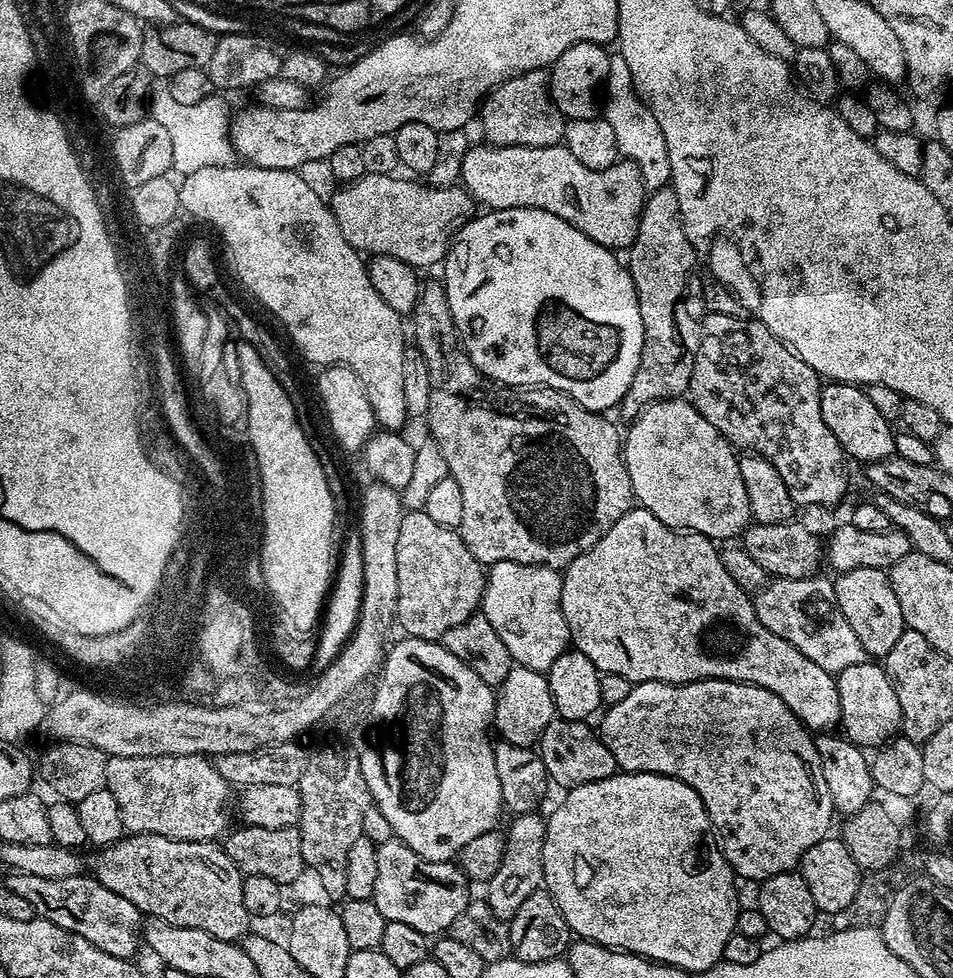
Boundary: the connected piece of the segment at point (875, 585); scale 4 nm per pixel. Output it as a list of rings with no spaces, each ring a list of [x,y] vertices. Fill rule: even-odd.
[[[869,568],[850,570],[839,573],[834,583],[838,606],[842,614],[846,614],[846,622],[850,622],[854,634],[858,634],[858,642],[862,642],[862,650],[866,650],[869,658],[888,656],[894,647],[894,642],[902,638],[906,625],[902,618],[902,606],[898,606],[898,597],[894,594],[887,571]]]

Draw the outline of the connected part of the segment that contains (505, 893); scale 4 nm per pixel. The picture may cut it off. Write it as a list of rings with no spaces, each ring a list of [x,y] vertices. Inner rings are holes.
[[[522,812],[515,817],[516,820],[506,831],[504,841],[504,857],[502,866],[498,866],[498,874],[487,881],[486,899],[490,910],[499,920],[505,922],[511,920],[514,914],[518,914],[518,906],[530,898],[530,894],[541,891],[544,882],[544,863],[542,862],[542,846],[544,845],[545,817],[536,812]]]

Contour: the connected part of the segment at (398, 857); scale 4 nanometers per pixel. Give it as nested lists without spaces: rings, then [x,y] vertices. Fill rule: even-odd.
[[[393,839],[379,845],[378,879],[374,881],[372,900],[382,910],[385,920],[406,922],[414,930],[432,938],[447,933],[448,927],[466,910],[470,899],[470,881],[459,863],[447,860],[423,860],[410,846]],[[436,932],[436,933],[435,933]]]

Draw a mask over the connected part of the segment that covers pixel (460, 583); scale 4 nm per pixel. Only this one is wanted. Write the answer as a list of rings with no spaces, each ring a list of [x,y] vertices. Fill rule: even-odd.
[[[422,510],[405,511],[398,526],[398,602],[396,620],[408,636],[439,641],[446,630],[477,615],[484,599],[485,569],[470,554],[455,528],[438,526]]]

